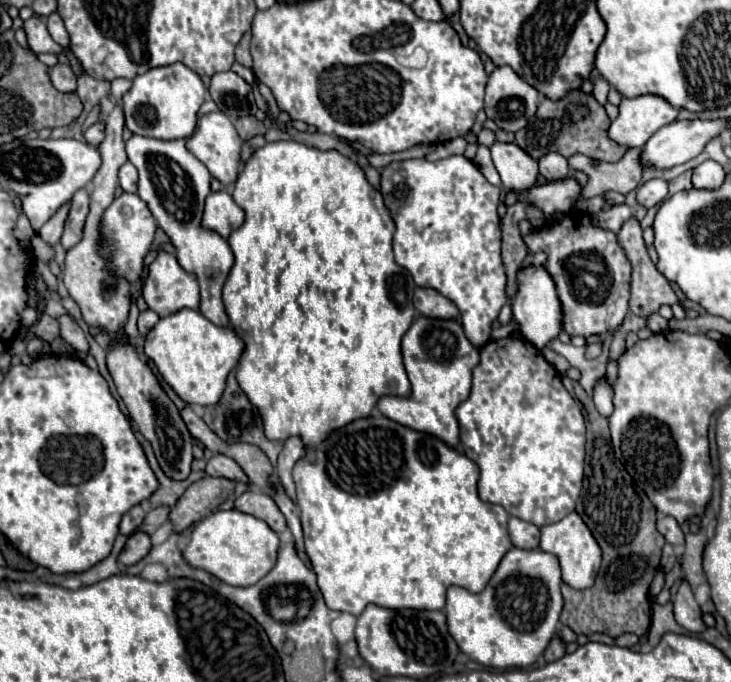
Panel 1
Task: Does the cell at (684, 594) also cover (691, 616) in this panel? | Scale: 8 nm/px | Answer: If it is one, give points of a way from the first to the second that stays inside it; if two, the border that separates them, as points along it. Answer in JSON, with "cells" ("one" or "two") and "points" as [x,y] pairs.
{"cells":"one","points":[[683,607]]}

